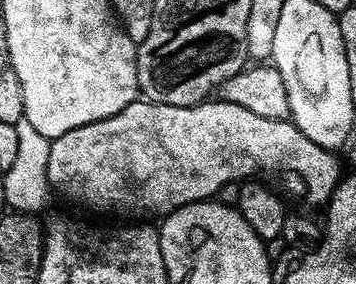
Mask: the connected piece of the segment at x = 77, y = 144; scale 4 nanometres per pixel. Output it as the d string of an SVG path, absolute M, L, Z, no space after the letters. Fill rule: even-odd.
M217 97L191 107L135 101L112 117L80 125L80 129L51 139L50 149L47 180L55 192L58 190L74 203L83 203L110 215L131 215L134 221L149 220L146 219L149 215L165 217L189 203L217 196L224 185L255 177L261 177L270 185L277 184L287 196L290 194L310 207L321 208L329 203L330 194L340 182L339 156L316 145L316 141L308 141L293 121L259 117L241 105L232 105Z

